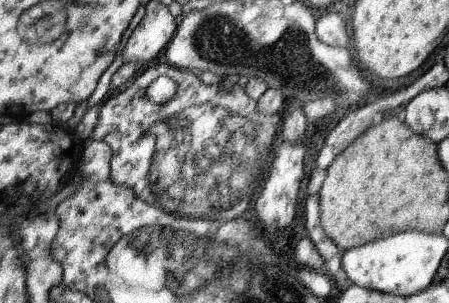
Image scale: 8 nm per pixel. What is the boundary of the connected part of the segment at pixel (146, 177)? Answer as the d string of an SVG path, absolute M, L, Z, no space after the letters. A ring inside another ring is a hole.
M163 60L147 68L128 88L101 105L91 138L105 141L112 148L110 176L115 184L129 186L141 200L153 204L161 211L196 219L216 217L221 222L227 222L240 217L248 209L248 197L253 197L254 189L262 179L262 166L265 164L263 160L255 162L255 158L264 158L266 152L272 150L276 142L274 137L282 130L288 101L281 106L281 110L266 117L259 114L257 104L258 100L247 94L245 83L238 84L235 78L223 77L221 82L205 84L194 72L177 69ZM163 75L175 80L177 92L169 102L155 104L147 98L147 88L151 86L151 82ZM229 176L233 180L231 190ZM179 184L183 184L185 190L177 190ZM229 192L246 199L237 205L231 204Z

